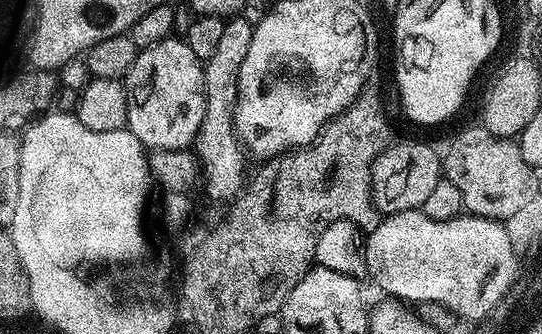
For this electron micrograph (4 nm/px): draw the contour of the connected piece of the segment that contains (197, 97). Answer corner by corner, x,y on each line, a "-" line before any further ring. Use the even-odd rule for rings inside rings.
181,36
165,37
160,43
139,51
124,78
127,99
125,128
150,151
190,149
204,117
205,74
203,62

